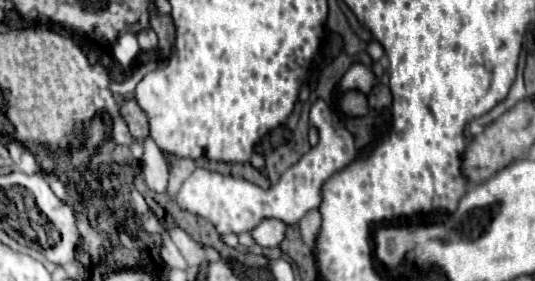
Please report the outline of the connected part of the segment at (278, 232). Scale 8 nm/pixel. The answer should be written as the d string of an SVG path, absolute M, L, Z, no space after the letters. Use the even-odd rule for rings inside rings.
M268 218L268 220L262 220L260 226L256 226L252 230L252 236L254 236L256 244L274 248L274 246L280 246L280 242L284 240L284 232L286 232L286 224L282 220Z

